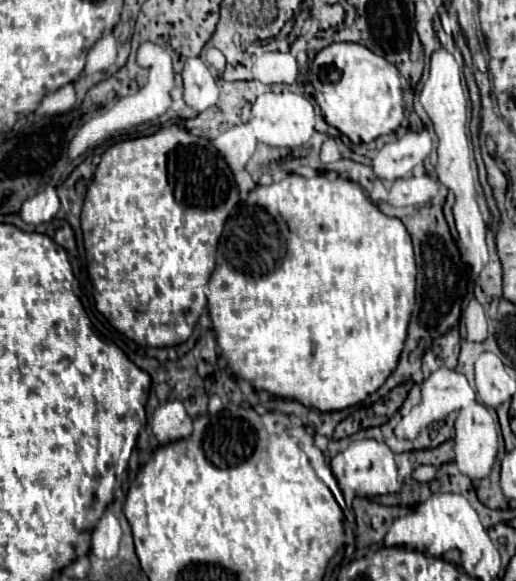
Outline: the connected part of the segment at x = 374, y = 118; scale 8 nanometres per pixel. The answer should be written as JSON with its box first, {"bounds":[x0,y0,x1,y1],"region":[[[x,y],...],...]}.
{"bounds":[309,42,407,144],"region":[[[337,42],[325,46],[321,52],[315,54],[315,58],[309,64],[309,80],[315,88],[315,100],[323,112],[323,118],[329,126],[337,128],[341,134],[345,134],[353,144],[369,144],[375,138],[395,132],[405,118],[405,102],[403,100],[404,90],[407,87],[406,79],[399,74],[399,70],[387,62],[383,56],[371,52],[363,44],[357,42]]]}

